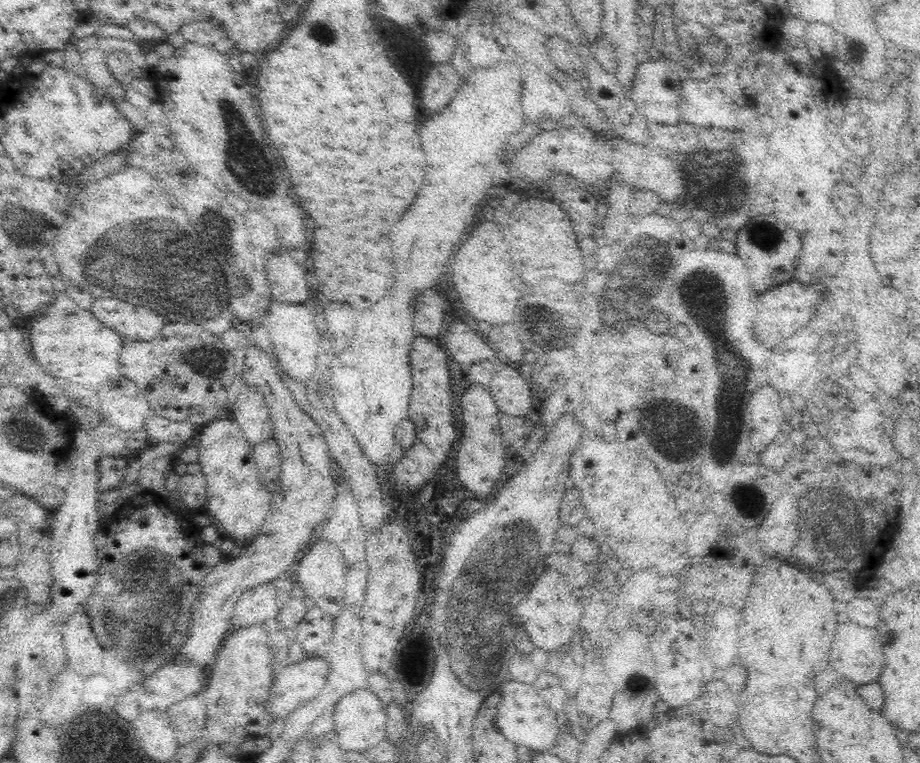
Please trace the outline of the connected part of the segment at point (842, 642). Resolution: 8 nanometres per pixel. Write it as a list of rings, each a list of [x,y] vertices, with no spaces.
[[[852,622],[838,626],[832,644],[830,664],[836,672],[840,672],[844,678],[856,684],[871,682],[872,678],[876,681],[884,668],[884,654],[882,650],[878,650],[876,658],[866,658],[866,628],[862,638],[858,640],[854,638],[856,630],[858,626]]]

